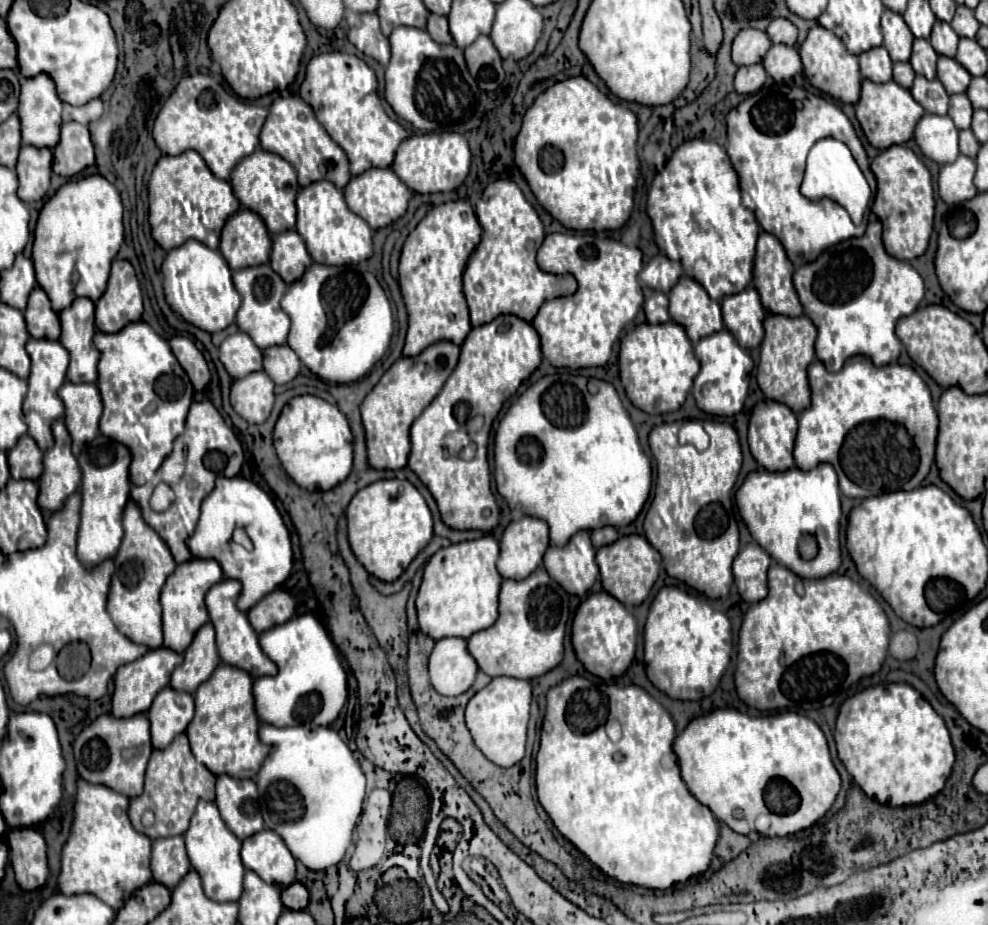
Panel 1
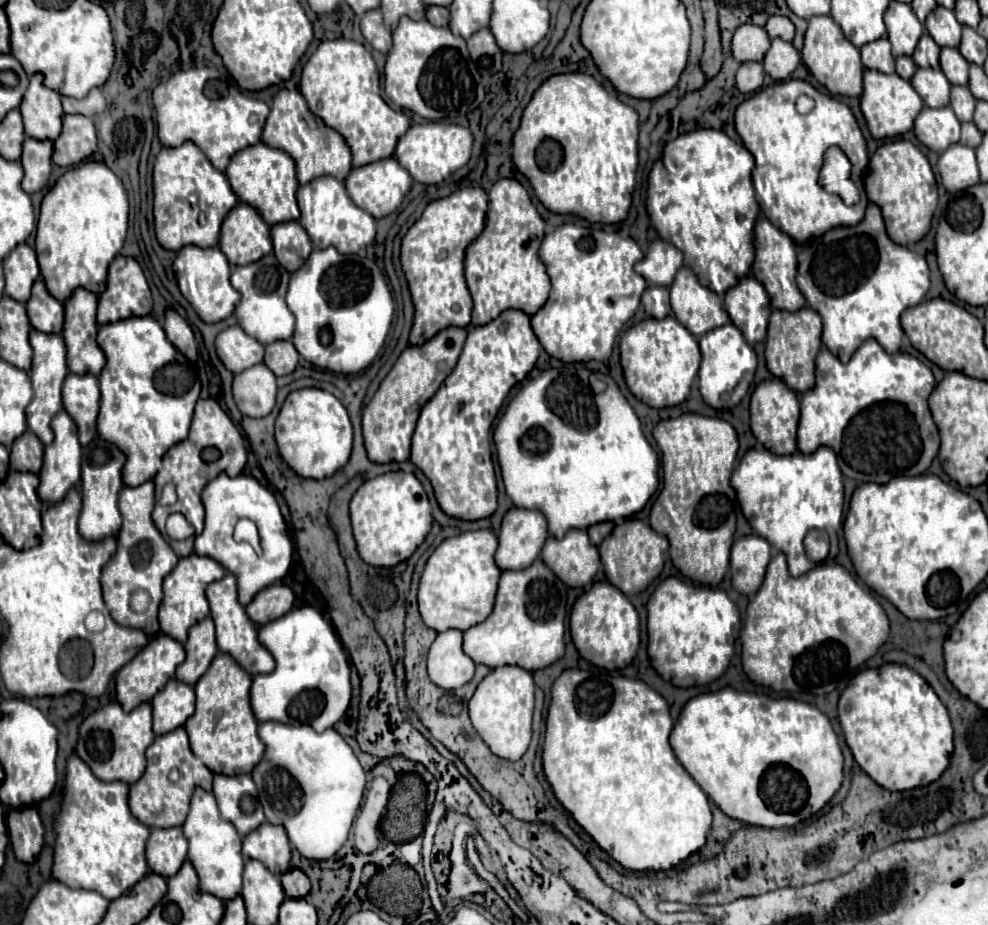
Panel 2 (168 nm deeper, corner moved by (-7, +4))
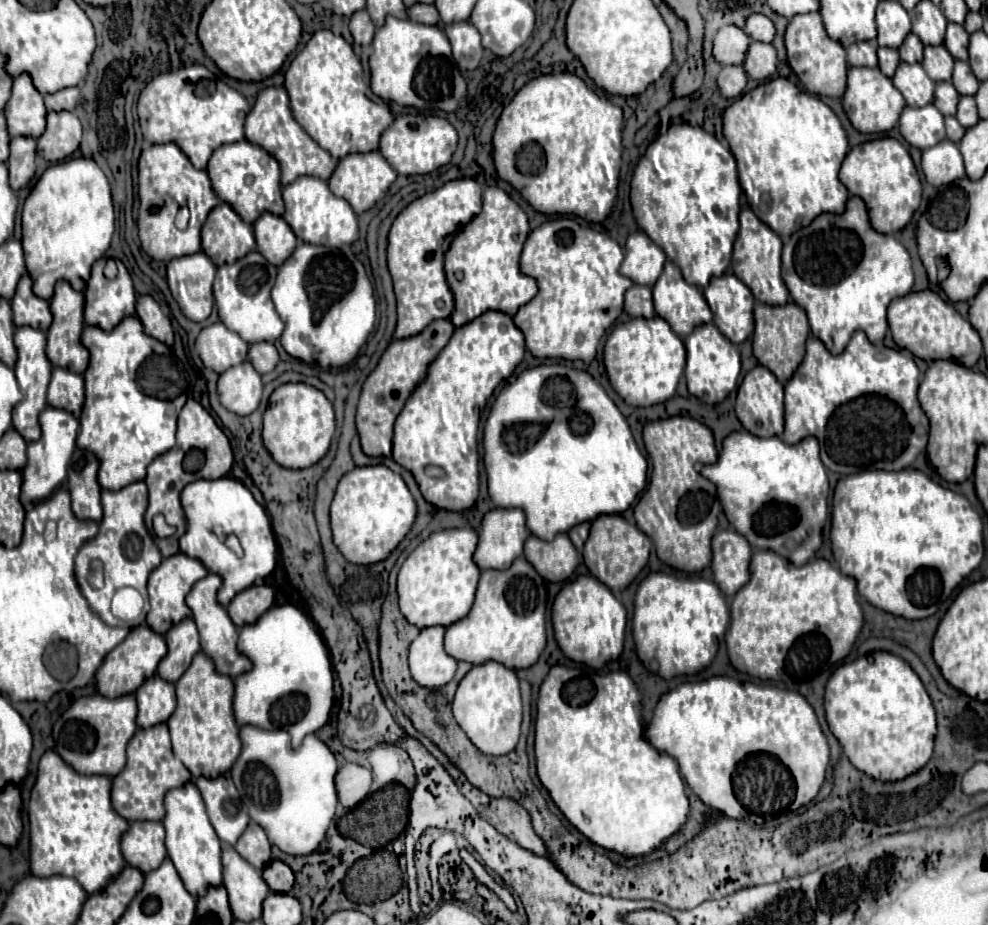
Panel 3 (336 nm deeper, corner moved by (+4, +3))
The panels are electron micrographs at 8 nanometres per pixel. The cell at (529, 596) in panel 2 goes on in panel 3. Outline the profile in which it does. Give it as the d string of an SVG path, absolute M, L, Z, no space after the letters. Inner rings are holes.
M522 557L516 559L506 571L482 571L476 603L470 615L454 627L446 627L444 635L446 653L458 661L468 661L472 665L482 665L486 661L502 663L508 669L526 669L538 661L546 647L546 583L536 573L536 569Z

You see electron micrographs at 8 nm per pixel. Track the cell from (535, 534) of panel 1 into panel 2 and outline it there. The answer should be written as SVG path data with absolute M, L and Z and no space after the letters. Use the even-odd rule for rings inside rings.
M511 508L503 516L493 560L501 570L523 570L541 554L545 540L547 522L539 510Z

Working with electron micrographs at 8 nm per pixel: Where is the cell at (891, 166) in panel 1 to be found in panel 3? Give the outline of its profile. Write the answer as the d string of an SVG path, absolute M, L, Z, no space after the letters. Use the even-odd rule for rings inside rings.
M890 137L868 141L850 149L850 155L846 155L840 169L840 181L852 195L864 199L872 227L884 235L902 231L910 223L922 199L920 177L910 153L902 143Z

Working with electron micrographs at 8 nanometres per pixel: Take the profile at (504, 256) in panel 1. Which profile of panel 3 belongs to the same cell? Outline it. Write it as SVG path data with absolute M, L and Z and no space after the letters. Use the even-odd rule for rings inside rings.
M488 187L482 193L482 203L482 211L462 229L446 251L444 271L456 301L456 309L450 317L454 327L466 325L488 309L514 317L538 291L536 281L520 271L520 253L530 233L526 213L500 187Z

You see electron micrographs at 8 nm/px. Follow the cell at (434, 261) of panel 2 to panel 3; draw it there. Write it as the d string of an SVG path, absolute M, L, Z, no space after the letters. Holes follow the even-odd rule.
M474 179L448 181L440 189L414 199L392 223L388 235L388 269L398 299L396 339L414 337L436 319L454 313L454 297L444 275L444 255L454 237L482 209L480 185Z

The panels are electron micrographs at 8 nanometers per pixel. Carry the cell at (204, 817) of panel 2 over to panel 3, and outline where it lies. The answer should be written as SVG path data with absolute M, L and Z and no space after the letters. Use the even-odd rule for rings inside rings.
M186 783L182 787L170 789L164 799L166 817L164 817L164 829L166 829L166 849L168 857L172 859L174 867L178 867L178 875L182 875L182 881L186 883L186 889L194 897L206 895L210 887L222 885L222 841L218 839L202 801L200 791L194 787L194 783Z

